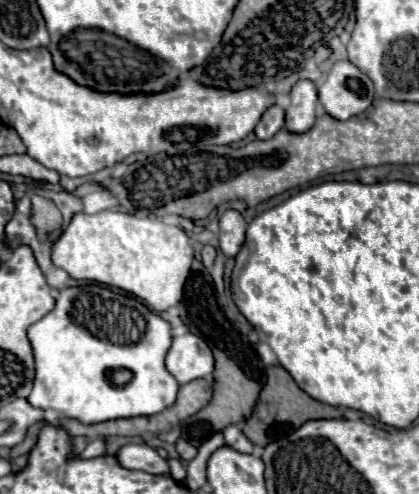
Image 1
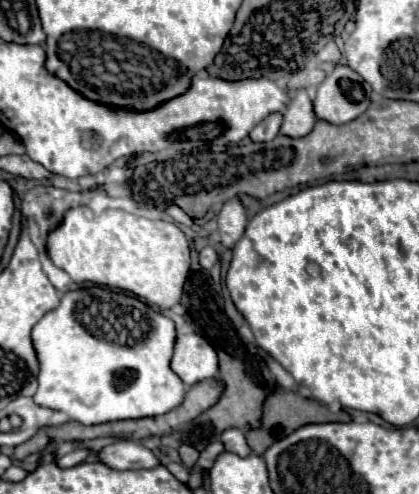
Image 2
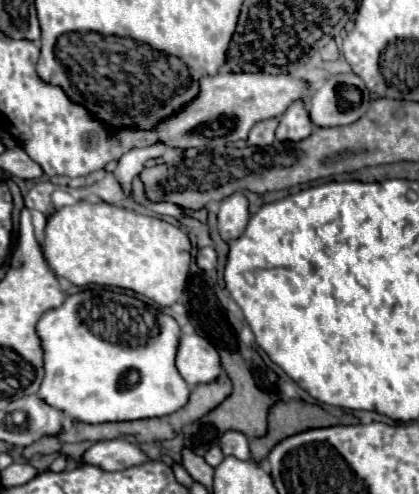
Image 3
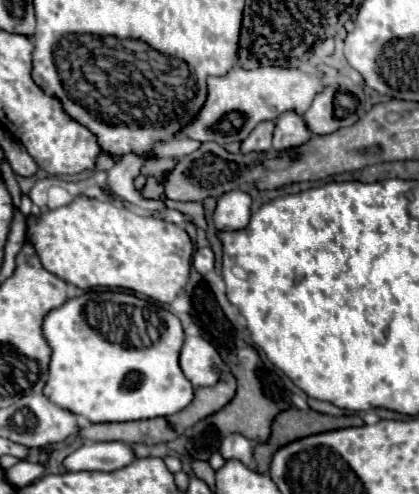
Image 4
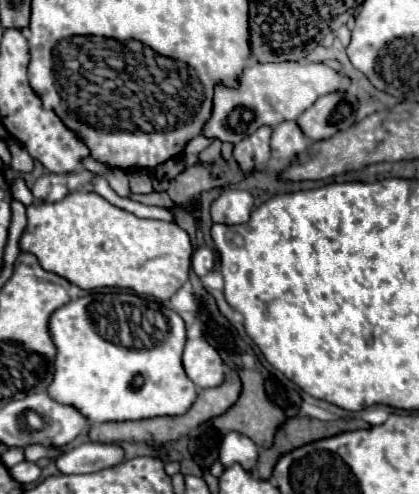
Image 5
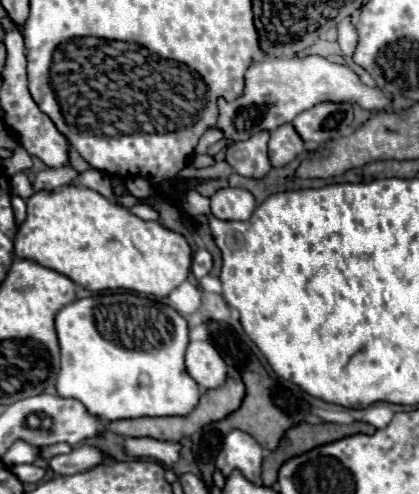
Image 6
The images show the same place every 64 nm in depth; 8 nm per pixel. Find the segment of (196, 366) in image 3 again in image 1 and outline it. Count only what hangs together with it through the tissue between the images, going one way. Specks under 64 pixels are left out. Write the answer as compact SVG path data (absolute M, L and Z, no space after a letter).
M196 334L174 336L166 354L166 370L178 380L178 384L186 384L210 376L214 370L214 358L208 344Z

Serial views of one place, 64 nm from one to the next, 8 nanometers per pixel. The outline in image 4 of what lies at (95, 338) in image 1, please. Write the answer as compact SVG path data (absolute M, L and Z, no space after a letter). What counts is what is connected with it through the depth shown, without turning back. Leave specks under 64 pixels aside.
M88 290L82 296L66 300L60 308L50 310L42 322L42 332L52 350L44 396L76 416L90 422L146 420L176 414L194 398L194 388L178 366L184 340L180 320L148 300L126 292Z

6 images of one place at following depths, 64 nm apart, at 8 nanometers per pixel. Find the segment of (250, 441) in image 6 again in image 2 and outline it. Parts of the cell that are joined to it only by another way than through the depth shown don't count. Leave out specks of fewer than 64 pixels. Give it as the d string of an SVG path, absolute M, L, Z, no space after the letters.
M240 428L226 430L220 440L224 442L224 450L226 452L234 452L238 456L250 456L252 454L252 448L248 446L248 442L244 438L244 432Z

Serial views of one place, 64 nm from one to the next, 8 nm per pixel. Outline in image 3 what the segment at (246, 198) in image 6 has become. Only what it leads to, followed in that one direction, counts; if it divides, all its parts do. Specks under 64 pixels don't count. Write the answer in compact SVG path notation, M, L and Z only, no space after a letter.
M234 192L232 196L224 198L218 212L218 232L222 240L230 242L238 238L244 232L248 218L248 200L242 192Z

